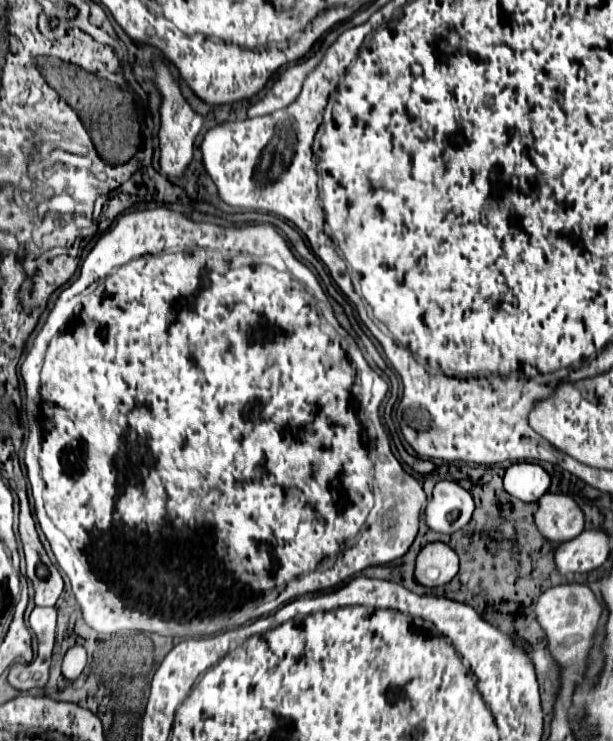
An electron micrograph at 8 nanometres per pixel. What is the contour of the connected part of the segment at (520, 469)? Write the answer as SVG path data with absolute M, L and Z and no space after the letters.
M519 462L507 468L503 484L511 496L523 502L537 502L549 490L551 476L539 464Z

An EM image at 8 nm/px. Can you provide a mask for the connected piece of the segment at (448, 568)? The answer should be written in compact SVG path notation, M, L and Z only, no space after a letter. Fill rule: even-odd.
M443 542L427 544L415 564L415 580L423 586L443 586L453 580L459 570L457 554Z

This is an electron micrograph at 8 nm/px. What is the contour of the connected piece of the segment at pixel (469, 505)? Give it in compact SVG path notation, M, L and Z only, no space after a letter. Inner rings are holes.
M443 480L435 486L433 498L425 508L427 526L441 534L453 534L471 520L473 508L473 498L465 488L457 482Z

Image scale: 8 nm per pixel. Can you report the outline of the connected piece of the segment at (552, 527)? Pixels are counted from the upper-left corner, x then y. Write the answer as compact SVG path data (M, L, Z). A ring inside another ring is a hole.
M547 492L539 500L535 524L545 538L567 542L583 532L585 516L571 496Z

